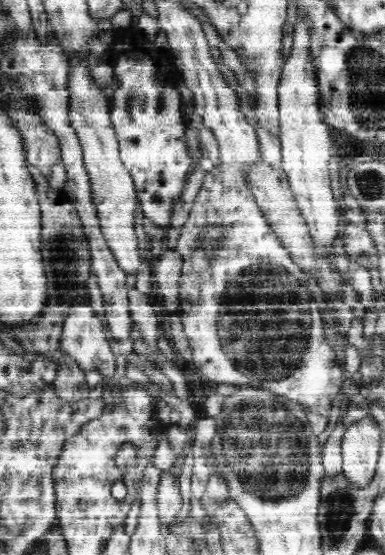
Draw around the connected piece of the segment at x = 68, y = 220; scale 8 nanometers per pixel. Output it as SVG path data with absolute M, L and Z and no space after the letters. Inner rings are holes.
M36 167L31 173L37 183L38 197L41 203L42 219L40 224L40 255L45 276L47 276L47 296L59 300L67 306L73 302L89 304L89 280L92 272L92 256L89 239L85 233L83 221L77 214L73 203L61 191L53 190L47 178Z

